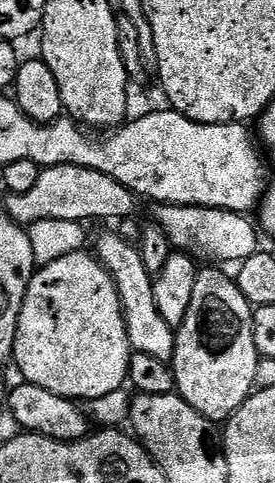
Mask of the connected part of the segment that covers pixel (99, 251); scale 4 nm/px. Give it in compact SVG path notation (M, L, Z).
M105 233L97 241L95 256L113 276L117 290L121 295L121 307L125 311L125 326L129 335L129 343L133 353L155 355L155 359L172 362L173 352L177 346L177 334L159 315L159 307L155 305L153 290L154 274L143 267L140 248L129 241L124 241L117 233Z

